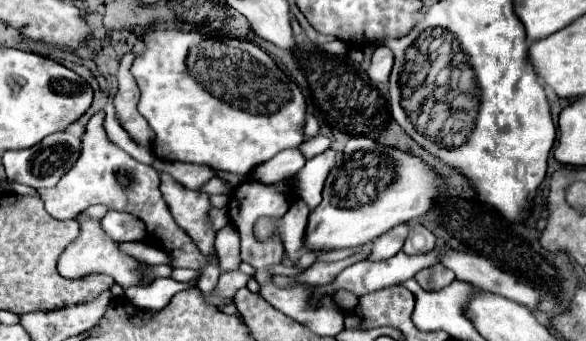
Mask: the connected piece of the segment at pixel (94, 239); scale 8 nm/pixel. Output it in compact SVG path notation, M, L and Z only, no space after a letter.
M80 219L80 225L82 225L82 233L78 237L78 241L74 241L68 249L66 249L66 255L60 257L60 273L68 279L74 279L74 277L84 277L86 273L106 273L110 277L114 277L114 281L118 285L122 285L124 289L132 287L132 285L140 285L138 283L138 273L136 269L140 267L140 261L124 255L118 251L118 243L112 241L100 227L100 221L92 221L92 219Z

